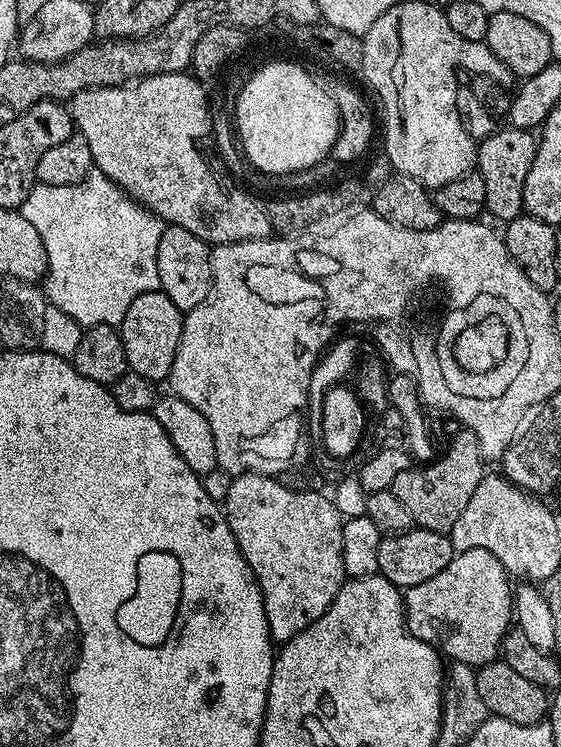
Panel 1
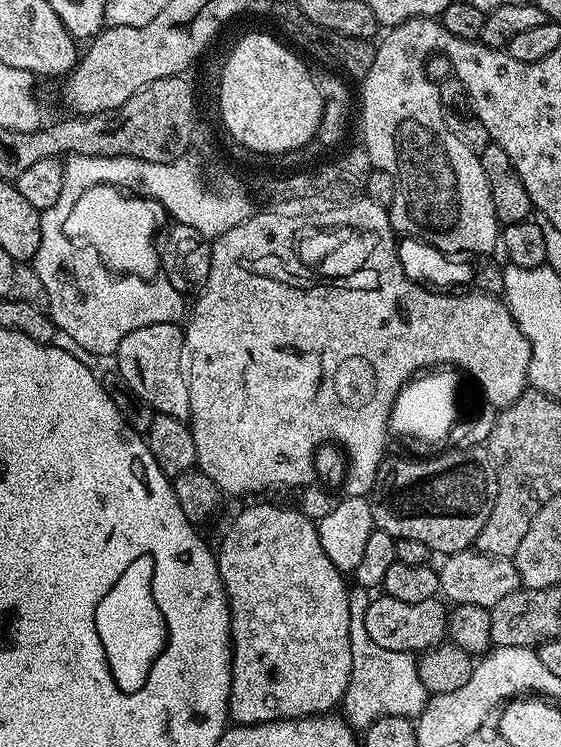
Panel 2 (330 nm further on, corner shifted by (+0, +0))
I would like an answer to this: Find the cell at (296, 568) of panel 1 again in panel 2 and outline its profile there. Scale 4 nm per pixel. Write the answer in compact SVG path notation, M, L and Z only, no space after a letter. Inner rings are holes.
M263 502L244 508L236 516L236 521L228 528L224 541L220 544L220 552L216 556L216 565L220 567L220 577L228 595L228 609L232 615L232 685L228 699L228 714L236 724L261 724L271 720L300 720L304 716L328 714L332 708L341 703L350 682L352 659L350 658L350 602L349 585L344 585L345 573L335 568L329 555L319 541L317 525L309 517L304 516L299 507L279 508Z

